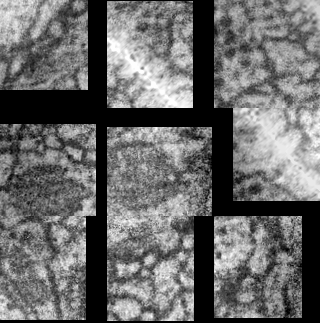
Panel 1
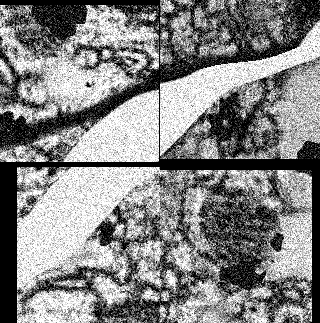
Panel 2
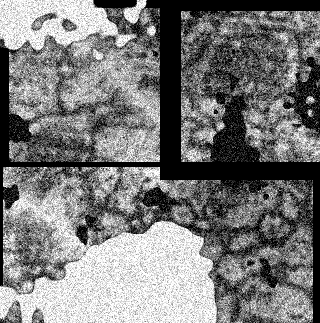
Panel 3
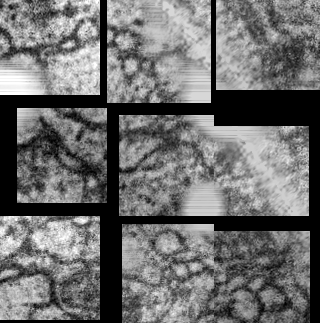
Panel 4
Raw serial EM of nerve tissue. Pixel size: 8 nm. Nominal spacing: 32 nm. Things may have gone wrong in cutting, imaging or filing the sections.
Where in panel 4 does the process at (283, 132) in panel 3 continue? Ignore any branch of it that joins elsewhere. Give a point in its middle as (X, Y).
(191, 296)

